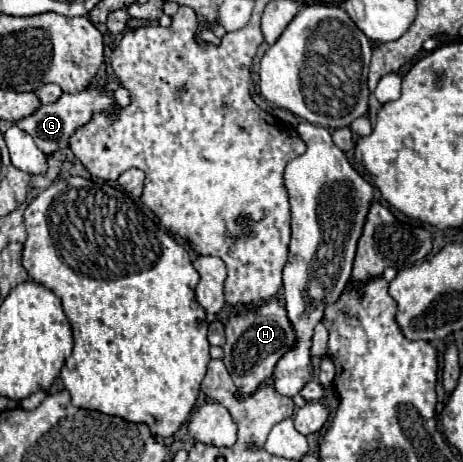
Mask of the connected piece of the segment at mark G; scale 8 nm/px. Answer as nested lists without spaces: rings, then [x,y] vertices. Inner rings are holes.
[[[92,81],[84,91],[80,93],[62,93],[54,103],[48,103],[48,105],[40,105],[32,115],[16,121],[16,127],[26,131],[34,143],[38,145],[38,149],[46,155],[52,155],[52,153],[58,153],[62,149],[68,147],[68,141],[70,137],[80,129],[84,127],[86,123],[92,121],[92,117],[96,113],[104,113],[104,115],[118,115],[120,107],[116,105],[116,99],[114,99],[114,93],[104,85],[104,83],[96,83]]]

